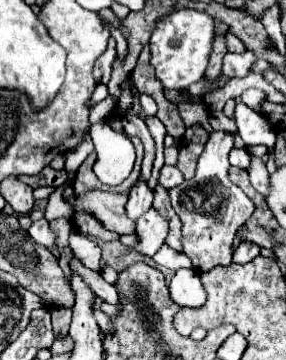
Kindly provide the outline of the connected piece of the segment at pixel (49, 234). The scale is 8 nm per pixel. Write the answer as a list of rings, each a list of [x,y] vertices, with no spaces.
[[[45,218],[33,222],[33,226],[29,228],[29,234],[31,234],[31,238],[33,238],[37,244],[47,246],[47,248],[53,250],[53,252],[59,252],[57,236],[55,236],[55,232],[49,228],[49,222],[47,222]]]

